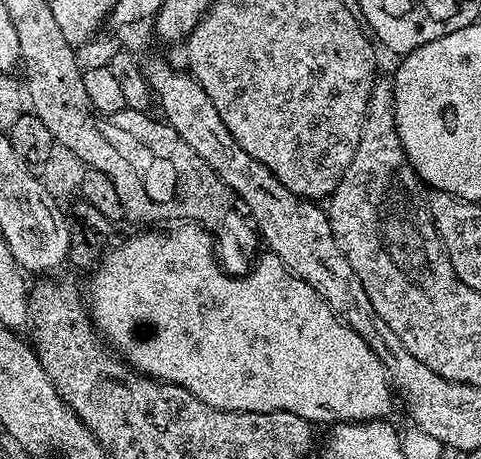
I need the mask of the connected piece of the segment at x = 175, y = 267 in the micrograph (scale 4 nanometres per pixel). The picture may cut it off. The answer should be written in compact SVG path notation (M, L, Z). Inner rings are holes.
M148 227L145 233L136 233L125 241L120 241L116 246L109 248L103 257L91 270L92 278L86 285L86 297L90 302L92 322L106 338L107 344L113 350L119 351L124 360L133 369L144 373L148 377L155 377L157 381L169 381L175 385L186 387L190 395L198 395L202 403L210 403L210 407L218 407L222 411L238 411L239 413L273 413L281 409L287 413L298 415L302 419L319 423L339 423L342 421L379 421L387 418L394 401L394 386L388 376L386 367L370 351L370 347L348 325L337 317L333 311L302 279L298 279L272 252L268 251L253 264L245 277L230 277L220 268L216 259L214 246L211 240L195 241L188 229L172 229L163 233L160 227Z

